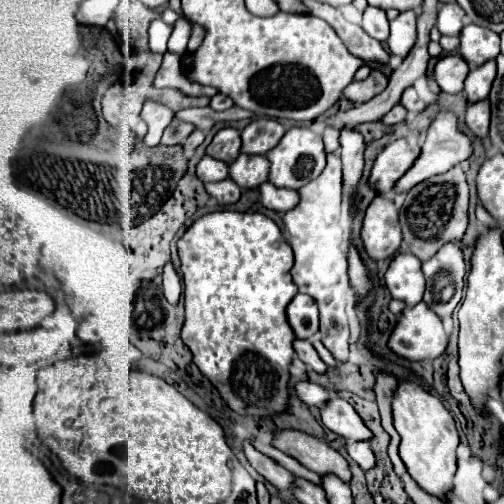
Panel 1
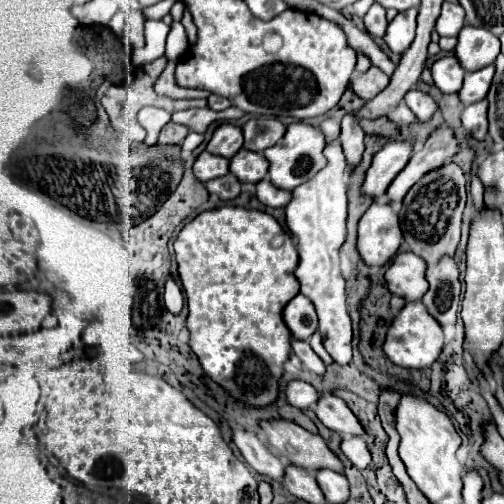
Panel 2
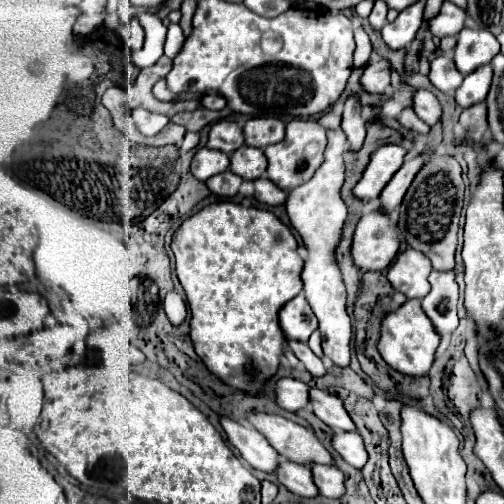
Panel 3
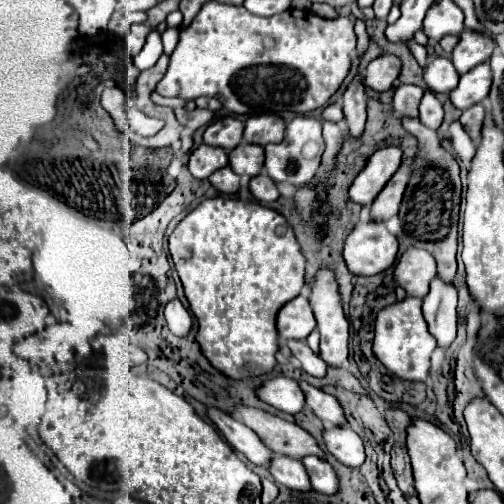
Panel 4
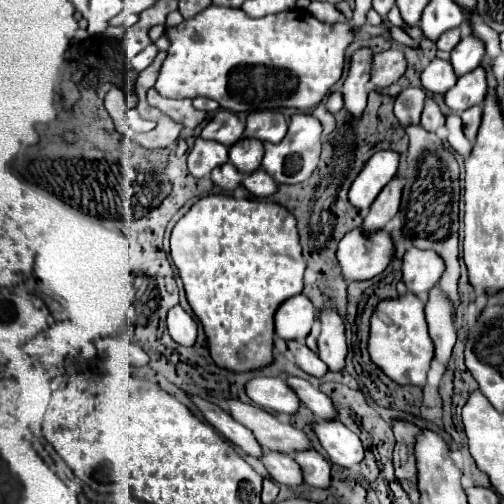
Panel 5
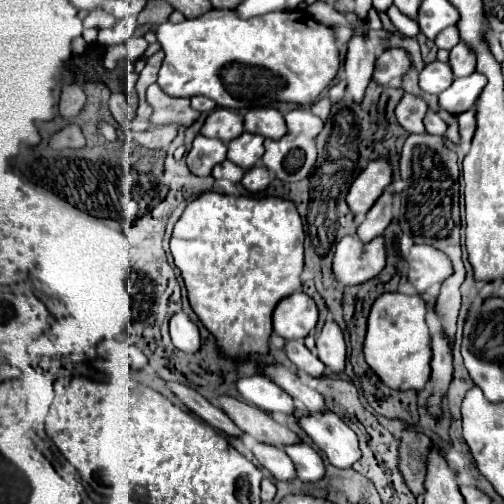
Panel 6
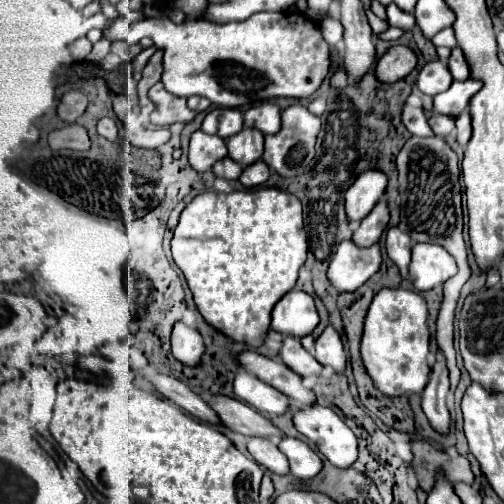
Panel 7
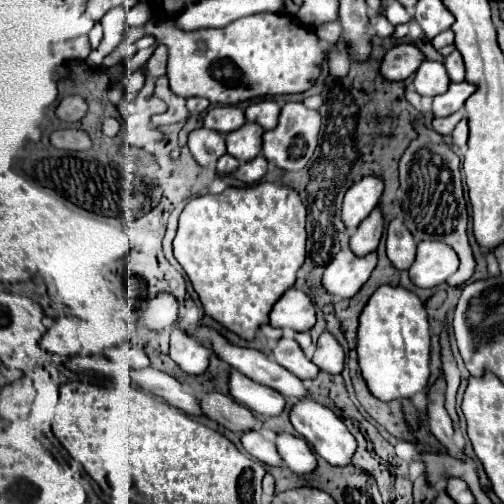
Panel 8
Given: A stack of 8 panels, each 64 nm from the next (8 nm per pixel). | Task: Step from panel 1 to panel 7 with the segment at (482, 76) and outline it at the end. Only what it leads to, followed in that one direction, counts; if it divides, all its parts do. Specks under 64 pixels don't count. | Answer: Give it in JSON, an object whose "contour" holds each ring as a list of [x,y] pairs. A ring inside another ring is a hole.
{"contour":[[[468,78],[464,82],[452,82],[452,86],[446,92],[440,92],[434,96],[434,110],[438,114],[458,116],[464,108],[468,108],[470,98],[482,88],[482,82],[476,78]]]}

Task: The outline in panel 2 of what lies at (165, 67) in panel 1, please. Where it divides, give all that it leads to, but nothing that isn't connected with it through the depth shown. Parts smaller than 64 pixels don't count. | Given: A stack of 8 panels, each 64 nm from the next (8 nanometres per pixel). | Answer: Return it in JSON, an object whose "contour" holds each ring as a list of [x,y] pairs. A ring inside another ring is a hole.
{"contour":[[[168,60],[166,64],[166,72],[162,72],[156,80],[156,86],[154,90],[158,94],[164,94],[164,96],[170,96],[170,98],[208,98],[210,92],[208,90],[196,90],[196,88],[182,88],[176,84],[176,78],[174,78],[174,68],[176,68],[178,60]]]}

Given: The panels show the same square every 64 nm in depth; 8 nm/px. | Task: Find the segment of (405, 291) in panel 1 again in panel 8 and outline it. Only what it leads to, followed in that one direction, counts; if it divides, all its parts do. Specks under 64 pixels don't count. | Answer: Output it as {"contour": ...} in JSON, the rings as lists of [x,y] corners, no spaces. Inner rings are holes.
{"contour":[[[420,242],[416,260],[410,266],[410,280],[418,288],[434,288],[446,282],[458,270],[458,256],[440,242]]]}

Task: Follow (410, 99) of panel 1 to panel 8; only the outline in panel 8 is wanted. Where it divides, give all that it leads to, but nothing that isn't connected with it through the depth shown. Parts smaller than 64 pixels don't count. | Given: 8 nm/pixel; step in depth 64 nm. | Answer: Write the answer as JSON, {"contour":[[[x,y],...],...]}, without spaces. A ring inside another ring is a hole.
{"contour":[[[456,112],[456,114],[452,114],[452,116],[444,116],[444,118],[434,118],[434,120],[432,120],[432,128],[434,128],[438,134],[448,136],[448,134],[452,134],[452,130],[454,130],[454,126],[460,122],[460,118],[462,118],[462,112]]]}

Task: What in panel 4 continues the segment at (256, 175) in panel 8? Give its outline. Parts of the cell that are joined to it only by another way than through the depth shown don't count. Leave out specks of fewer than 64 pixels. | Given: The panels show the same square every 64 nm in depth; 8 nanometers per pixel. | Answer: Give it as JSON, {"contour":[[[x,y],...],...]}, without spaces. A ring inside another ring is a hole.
{"contour":[[[264,174],[254,176],[250,180],[250,192],[260,202],[276,202],[280,198],[280,192],[278,192],[276,184],[272,180],[268,180],[268,176],[264,176]]]}

